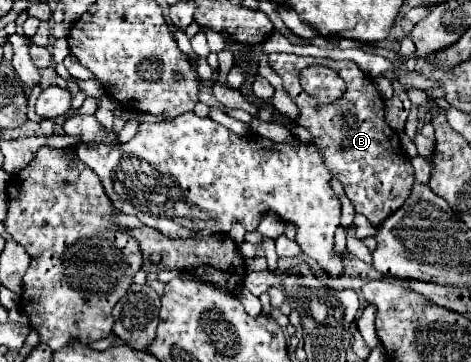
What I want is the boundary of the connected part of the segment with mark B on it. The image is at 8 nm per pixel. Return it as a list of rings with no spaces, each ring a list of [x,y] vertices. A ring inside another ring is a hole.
[[[273,53],[273,55],[269,55],[269,65],[281,75],[285,91],[291,95],[291,99],[301,109],[301,115],[295,119],[295,123],[313,133],[313,137],[315,137],[313,143],[319,145],[319,149],[323,151],[323,159],[327,159],[327,167],[333,171],[333,175],[345,187],[345,195],[353,203],[355,211],[365,215],[373,227],[379,227],[389,215],[393,215],[405,203],[405,199],[409,197],[409,193],[413,189],[413,181],[415,179],[413,179],[413,167],[411,167],[409,159],[403,155],[403,151],[401,151],[399,135],[385,123],[383,97],[375,89],[373,79],[367,73],[363,73],[353,61],[333,61],[333,59],[315,59],[315,57],[297,57],[297,55],[287,55],[287,53]],[[283,61],[313,61],[315,65],[323,65],[323,67],[335,69],[335,73],[345,81],[347,93],[339,101],[335,101],[335,105],[319,105],[317,99],[307,95],[301,89],[301,85],[299,85],[301,67],[283,73]]]

